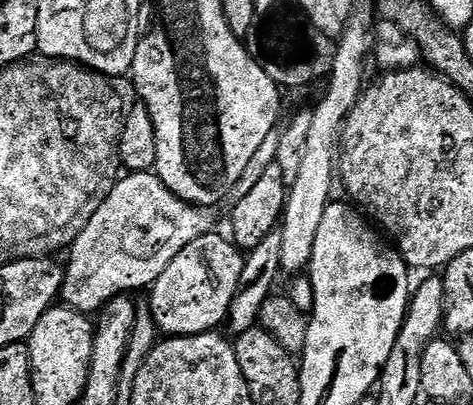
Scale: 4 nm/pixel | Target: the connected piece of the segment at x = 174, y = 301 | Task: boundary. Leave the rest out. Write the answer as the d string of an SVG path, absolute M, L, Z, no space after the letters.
M219 234L196 238L160 274L160 278L149 289L150 312L154 315L154 324L160 331L171 336L195 336L201 332L212 332L221 329L234 296L239 295L238 283L242 277L244 256L229 239Z

